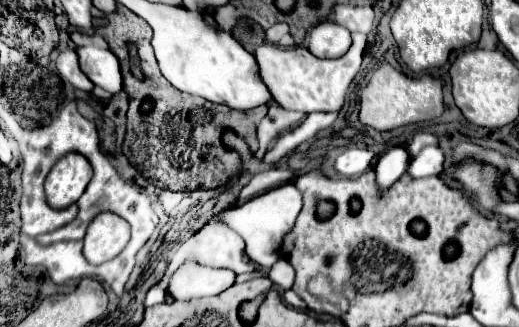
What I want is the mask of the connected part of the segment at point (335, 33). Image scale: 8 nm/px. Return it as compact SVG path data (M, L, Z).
M322 21L310 29L308 49L316 57L336 59L336 57L344 55L350 45L352 45L350 31L334 21Z

